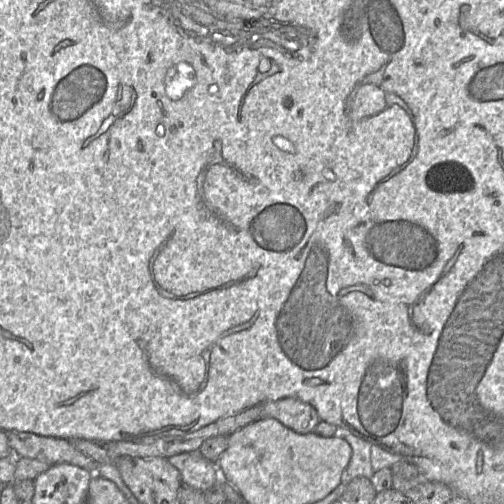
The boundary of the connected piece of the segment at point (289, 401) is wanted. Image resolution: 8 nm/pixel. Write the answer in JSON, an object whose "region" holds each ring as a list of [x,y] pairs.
{"region":[[[288,397],[258,405],[262,407],[263,419],[276,419],[299,434],[313,432],[320,422],[315,408],[297,398]]]}

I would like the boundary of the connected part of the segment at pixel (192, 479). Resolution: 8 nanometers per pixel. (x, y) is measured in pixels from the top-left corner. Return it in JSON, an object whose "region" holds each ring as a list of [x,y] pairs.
{"region":[[[198,451],[171,456],[168,461],[179,471],[182,483],[194,489],[205,492],[221,481],[216,466],[204,459]]]}

